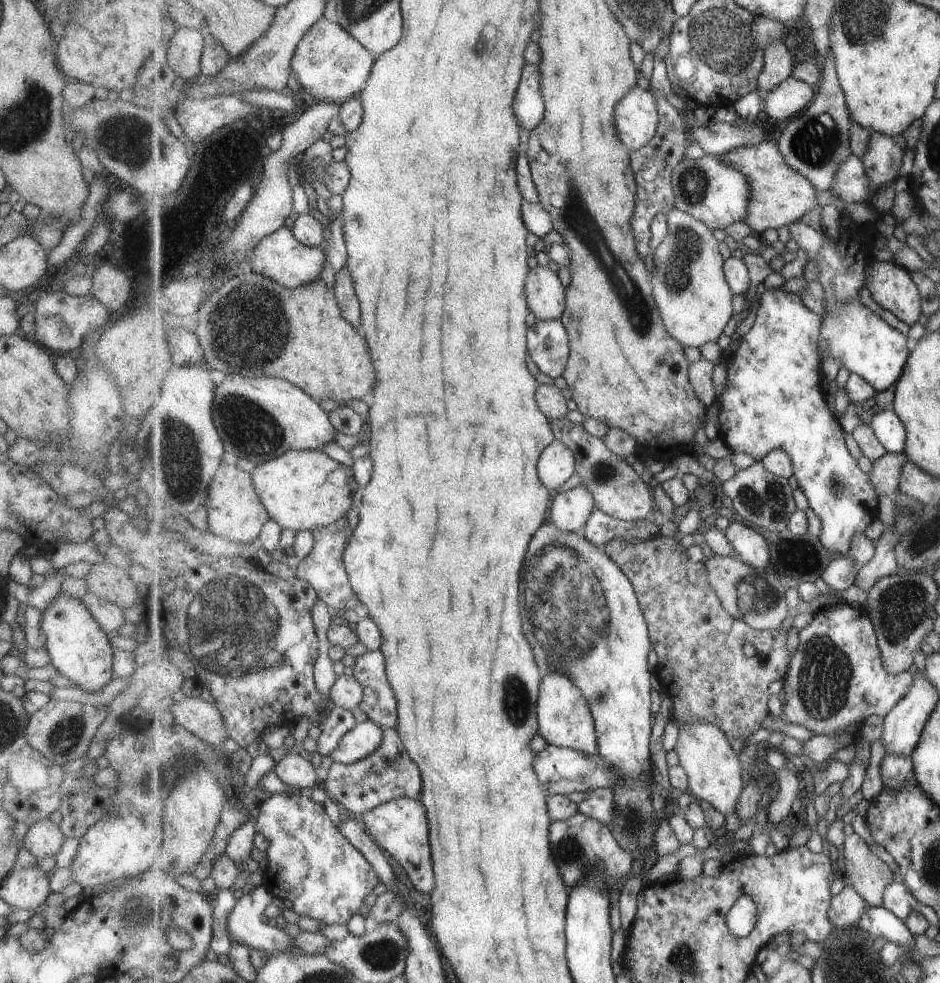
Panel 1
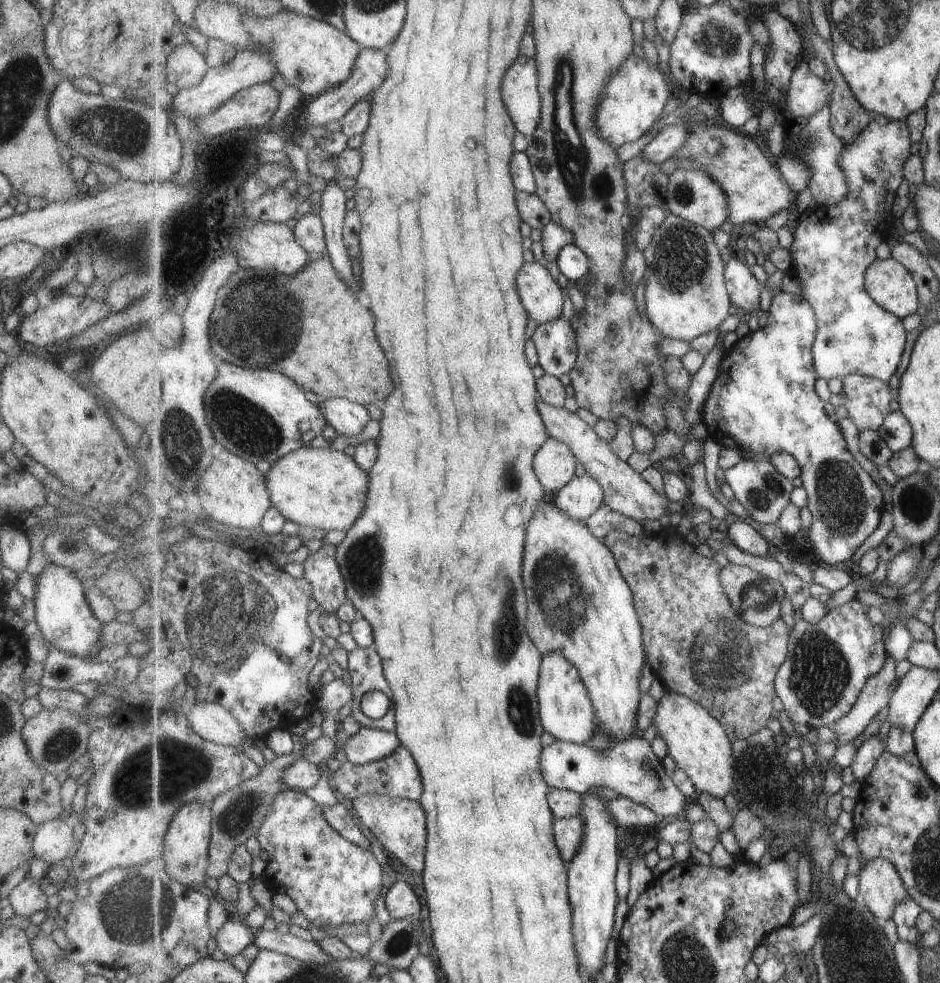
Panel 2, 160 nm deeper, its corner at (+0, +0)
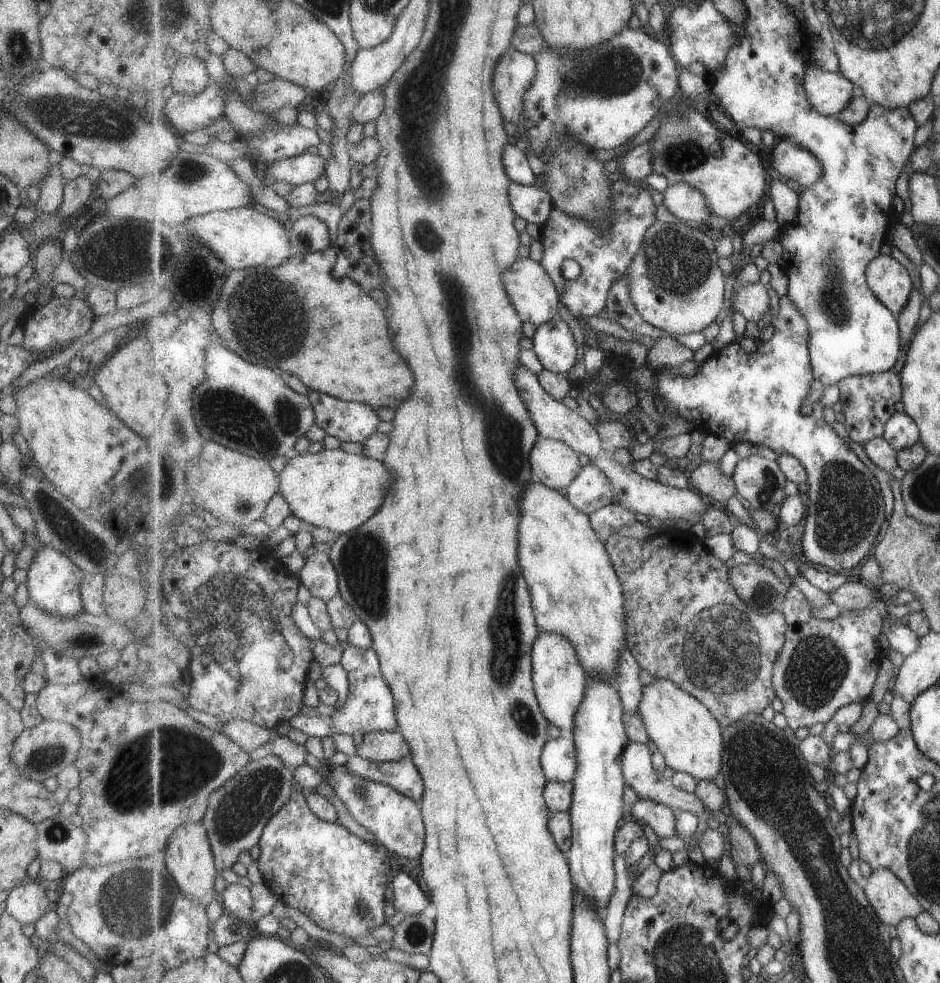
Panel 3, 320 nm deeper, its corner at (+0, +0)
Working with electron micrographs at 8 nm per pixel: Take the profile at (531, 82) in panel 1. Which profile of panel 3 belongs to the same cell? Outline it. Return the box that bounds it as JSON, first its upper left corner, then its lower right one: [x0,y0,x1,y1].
[495,48,537,124]

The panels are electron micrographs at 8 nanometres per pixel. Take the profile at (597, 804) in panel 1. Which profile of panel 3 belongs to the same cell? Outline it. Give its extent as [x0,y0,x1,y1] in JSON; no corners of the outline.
[631,798,679,838]

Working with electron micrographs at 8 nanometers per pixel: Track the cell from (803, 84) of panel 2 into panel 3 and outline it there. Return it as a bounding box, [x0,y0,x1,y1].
[806,63,859,116]

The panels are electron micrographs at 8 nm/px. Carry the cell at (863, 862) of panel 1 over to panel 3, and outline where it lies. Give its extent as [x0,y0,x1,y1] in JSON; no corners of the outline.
[866,867,924,926]

